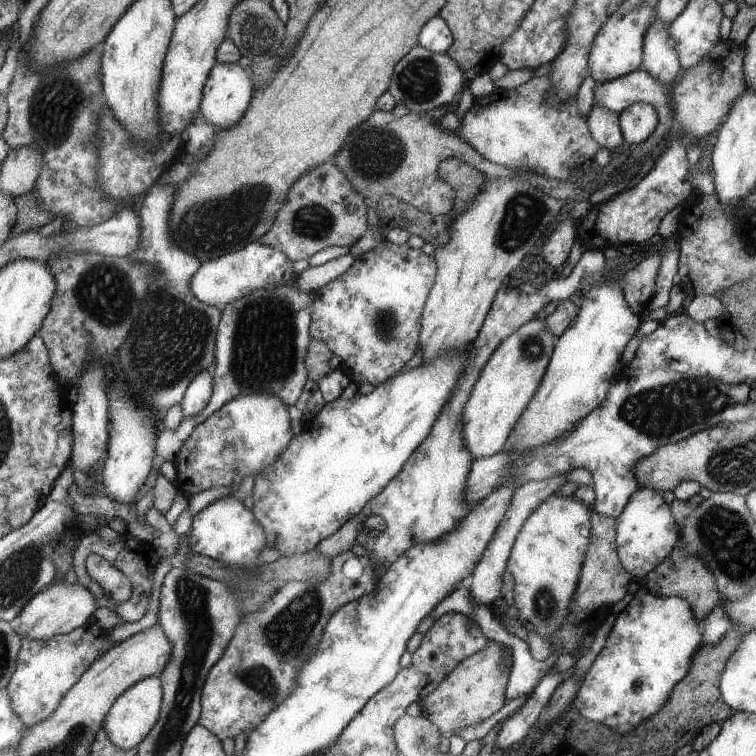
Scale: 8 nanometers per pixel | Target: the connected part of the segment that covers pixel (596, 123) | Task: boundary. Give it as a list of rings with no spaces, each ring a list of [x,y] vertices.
[[[595,104],[587,116],[589,132],[598,146],[614,152],[624,142],[620,126],[620,115]]]

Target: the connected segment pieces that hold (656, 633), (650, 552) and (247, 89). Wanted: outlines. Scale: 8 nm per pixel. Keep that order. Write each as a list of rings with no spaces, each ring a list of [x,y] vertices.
[[[636,593],[628,605],[621,605],[618,609],[606,646],[588,668],[571,707],[590,721],[612,727],[618,734],[629,734],[646,721],[646,718],[654,717],[665,706],[678,682],[689,674],[690,666],[693,665],[692,658],[703,644],[702,622],[693,614],[692,607],[685,599]]]
[[[640,488],[629,499],[629,505],[626,506],[625,511],[617,519],[616,546],[620,564],[635,579],[646,578],[649,572],[655,570],[654,568],[665,561],[673,552],[678,544],[678,536],[680,536],[678,526],[674,522],[674,516],[670,514],[670,508],[664,502],[662,494],[658,490],[652,490],[652,488]]]
[[[218,63],[213,67],[209,79],[205,82],[204,100],[201,102],[200,117],[206,118],[218,128],[232,128],[234,122],[240,122],[250,100],[252,100],[252,76],[238,63]]]

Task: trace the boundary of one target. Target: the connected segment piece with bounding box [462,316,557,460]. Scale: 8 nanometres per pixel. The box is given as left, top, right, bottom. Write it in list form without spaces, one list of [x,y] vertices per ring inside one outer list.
[[[537,316],[532,322],[526,322],[525,326],[510,334],[498,346],[489,362],[486,362],[464,411],[462,434],[465,448],[472,455],[472,460],[490,458],[504,452],[506,440],[529,408],[537,390],[541,388],[556,343],[556,336],[545,324],[545,316]]]

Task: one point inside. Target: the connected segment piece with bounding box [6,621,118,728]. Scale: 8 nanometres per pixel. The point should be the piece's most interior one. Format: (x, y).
(46, 670)

